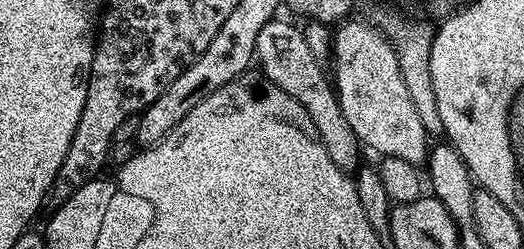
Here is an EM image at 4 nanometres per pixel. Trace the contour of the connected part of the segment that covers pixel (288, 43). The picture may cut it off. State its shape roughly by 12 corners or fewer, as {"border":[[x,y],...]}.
{"border":[[302,30],[259,31],[260,72],[311,115],[331,163],[349,175],[361,140]]}

